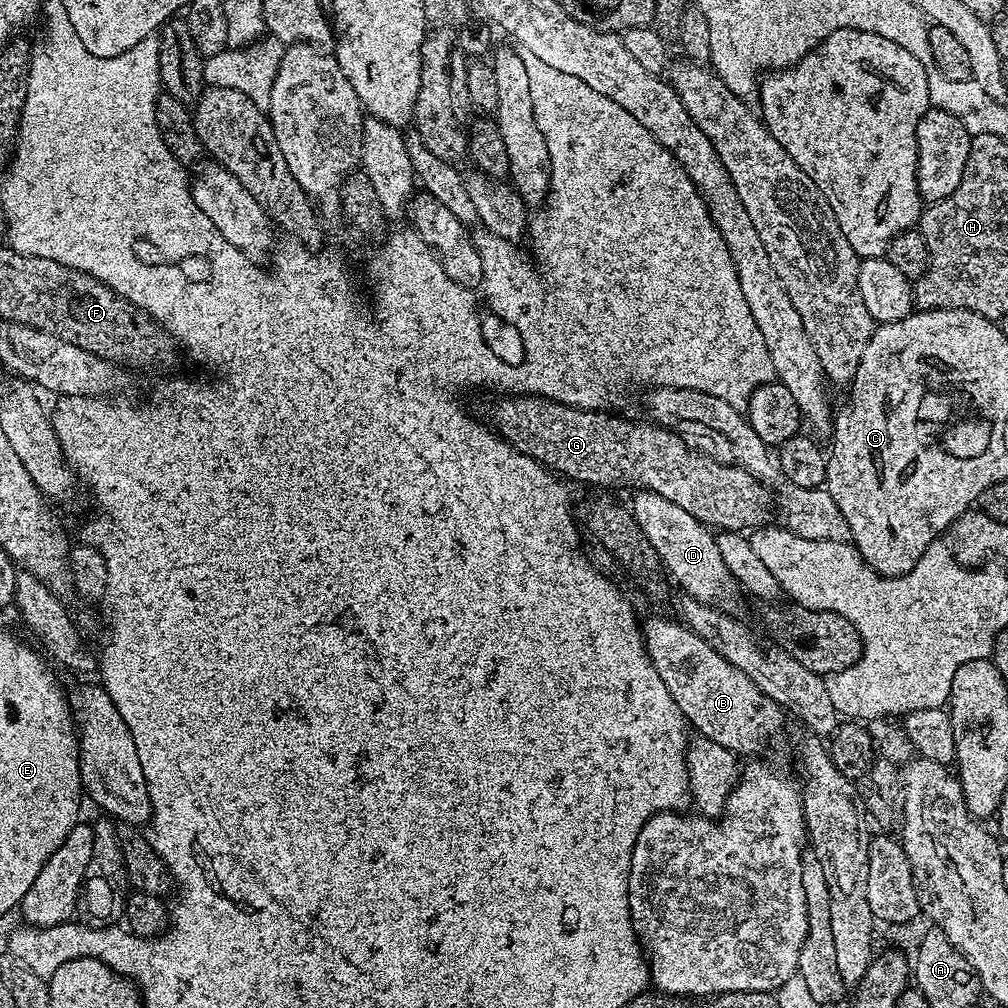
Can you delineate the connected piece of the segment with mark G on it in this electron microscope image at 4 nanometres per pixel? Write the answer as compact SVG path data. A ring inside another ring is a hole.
M504 396L494 408L493 427L512 448L539 461L554 472L594 486L632 486L634 490L662 495L668 502L698 518L709 528L727 532L748 532L761 527L768 518L769 491L762 481L746 469L722 464L701 451L692 449L679 435L656 424L638 424L601 409L575 408L554 403L541 396Z

